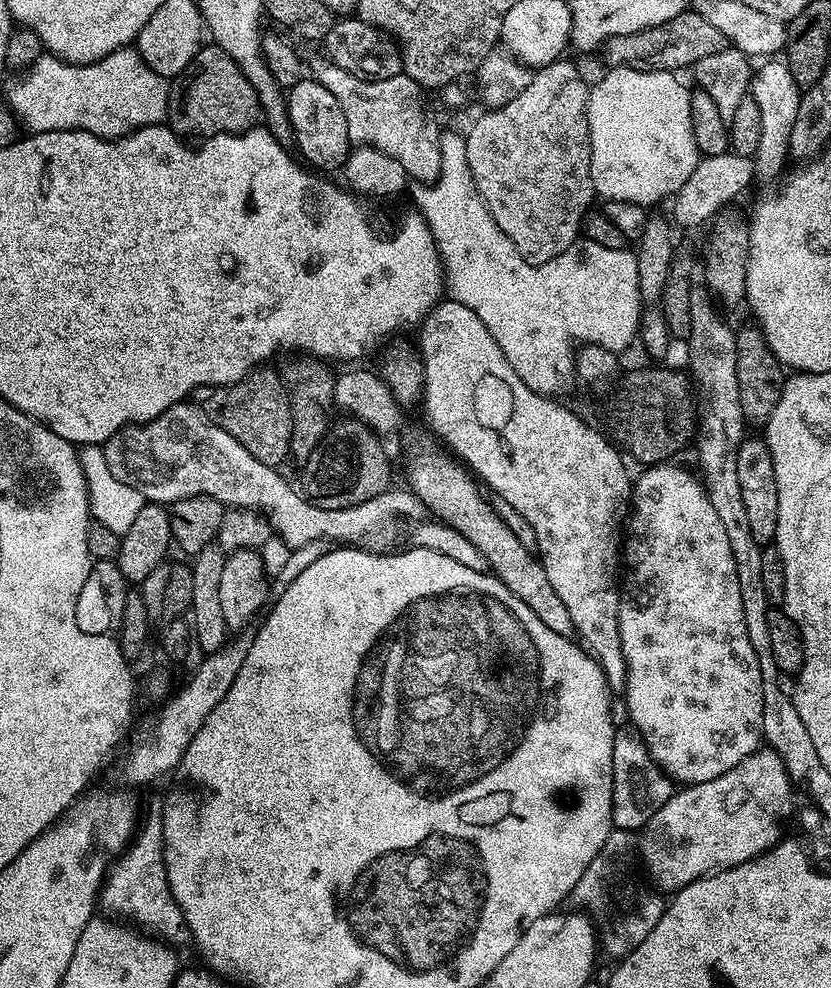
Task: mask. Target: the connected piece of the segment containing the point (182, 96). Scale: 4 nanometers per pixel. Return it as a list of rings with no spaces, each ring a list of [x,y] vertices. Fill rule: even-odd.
[[[202,46],[198,54],[171,81],[168,90],[167,127],[177,136],[239,136],[257,127],[261,119],[260,103],[250,78],[238,70],[238,62],[226,54],[226,50],[215,46]]]

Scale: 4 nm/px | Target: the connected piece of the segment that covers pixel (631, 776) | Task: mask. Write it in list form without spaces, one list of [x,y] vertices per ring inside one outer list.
[[[617,731],[612,737],[612,822],[620,830],[640,830],[672,796],[674,781],[658,767],[644,739],[635,731]]]

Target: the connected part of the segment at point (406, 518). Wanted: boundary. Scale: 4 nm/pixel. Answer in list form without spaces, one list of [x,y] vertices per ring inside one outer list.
[[[181,402],[158,414],[149,424],[134,424],[114,434],[102,445],[110,474],[118,482],[134,486],[145,501],[154,504],[171,506],[182,498],[209,496],[229,509],[255,510],[266,517],[271,531],[290,549],[333,540],[331,543],[336,546],[388,554],[409,539],[414,522],[425,519],[424,503],[410,490],[389,490],[370,498],[370,502],[358,502],[358,506],[322,510],[295,487],[292,489],[273,465],[258,462],[238,438],[222,430],[201,409],[200,412],[192,402]]]

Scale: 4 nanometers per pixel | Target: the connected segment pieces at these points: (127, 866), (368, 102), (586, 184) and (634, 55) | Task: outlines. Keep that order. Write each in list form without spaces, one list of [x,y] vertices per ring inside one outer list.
[[[153,810],[141,819],[131,844],[115,857],[116,864],[107,869],[100,889],[98,904],[101,909],[116,916],[129,916],[145,924],[156,936],[164,940],[185,939],[184,911],[178,906],[175,894],[170,890],[168,871],[164,865],[164,835],[159,811]]]
[[[321,58],[310,64],[311,79],[317,80],[342,106],[346,114],[348,139],[353,145],[377,148],[382,154],[390,154],[408,172],[413,181],[431,184],[440,176],[441,125],[436,125],[432,112],[428,109],[425,89],[409,76],[398,75],[385,80],[364,80],[360,76],[342,70],[334,61]]]
[[[561,58],[552,64],[547,64],[545,68],[539,69],[533,75],[530,86],[526,86],[526,90],[522,90],[522,94],[518,94],[518,98],[506,102],[506,106],[481,111],[481,116],[469,126],[468,132],[466,131],[464,136],[464,141],[466,142],[466,162],[470,166],[470,174],[474,178],[474,186],[478,190],[482,202],[490,210],[494,222],[498,222],[498,226],[506,234],[506,238],[510,238],[510,242],[514,242],[520,257],[531,264],[550,262],[554,258],[561,256],[563,252],[569,251],[573,247],[571,244],[575,242],[576,235],[578,237],[581,235],[584,218],[593,207],[594,193],[592,190],[592,179],[590,178],[592,146],[590,144],[590,130],[588,129],[588,94],[590,84],[589,81],[586,82],[580,77],[580,72],[574,65],[567,64],[566,61],[567,59]]]
[[[691,10],[678,14],[678,18],[670,18],[670,22],[662,22],[662,26],[650,26],[635,34],[609,36],[602,45],[605,65],[608,68],[633,68],[643,72],[667,72],[691,69],[706,54],[716,54],[726,46],[722,30],[710,26],[710,22]]]

